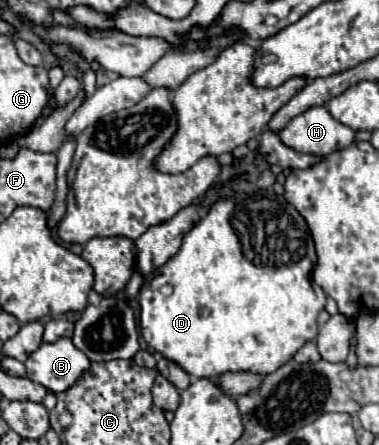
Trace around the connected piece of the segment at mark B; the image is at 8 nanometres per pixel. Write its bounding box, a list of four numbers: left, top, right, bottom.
[24,338,90,394]

